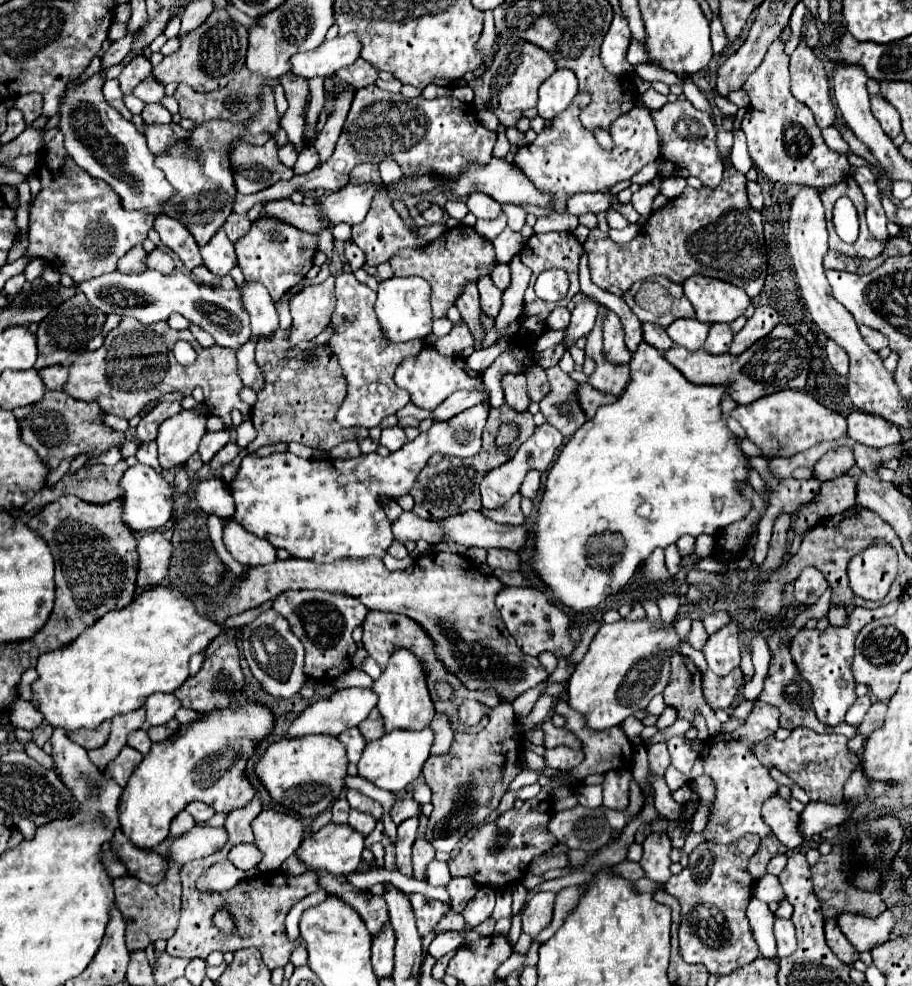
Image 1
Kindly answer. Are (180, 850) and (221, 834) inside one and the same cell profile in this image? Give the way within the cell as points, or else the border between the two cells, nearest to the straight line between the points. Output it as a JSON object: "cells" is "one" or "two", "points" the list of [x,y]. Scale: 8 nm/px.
{"cells":"one","points":[[200,843]]}

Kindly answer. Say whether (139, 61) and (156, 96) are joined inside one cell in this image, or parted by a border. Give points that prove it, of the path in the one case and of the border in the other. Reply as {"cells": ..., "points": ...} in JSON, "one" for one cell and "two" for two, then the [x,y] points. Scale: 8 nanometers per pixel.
{"cells":"two","points":[[133,95],[134,88],[136,88],[136,86],[138,86],[140,82],[143,82],[152,73]]}

